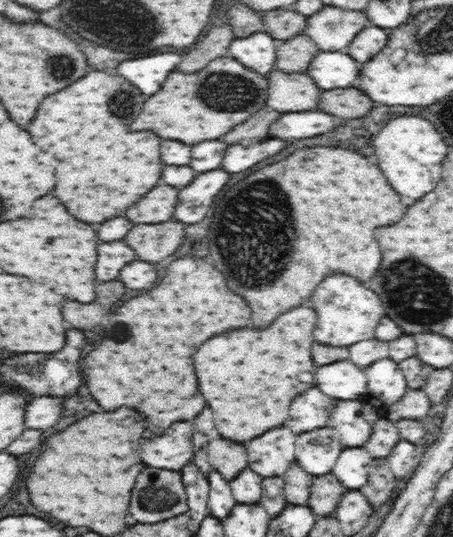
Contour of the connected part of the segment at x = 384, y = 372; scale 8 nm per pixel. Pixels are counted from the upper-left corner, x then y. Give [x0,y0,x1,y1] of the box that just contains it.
[364,357,409,406]

